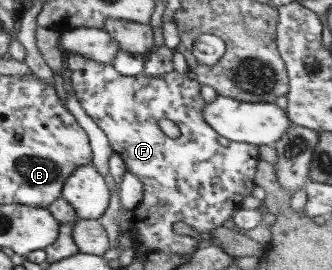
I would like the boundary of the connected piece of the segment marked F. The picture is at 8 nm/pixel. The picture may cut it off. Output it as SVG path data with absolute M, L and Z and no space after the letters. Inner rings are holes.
M67 53L66 66L71 72L71 85L83 108L107 133L114 152L121 156L127 171L137 176L143 184L143 200L135 208L135 224L139 233L139 240L134 242L137 252L194 254L198 250L199 238L177 235L177 222L184 222L197 233L214 231L231 223L233 214L242 208L241 202L255 190L260 146L229 140L203 118L206 98L201 94L203 85L194 75L173 71L163 76L149 76L144 72L137 76L123 76L112 63L102 63L74 53ZM161 118L177 124L181 135L169 138L163 134L159 128Z

